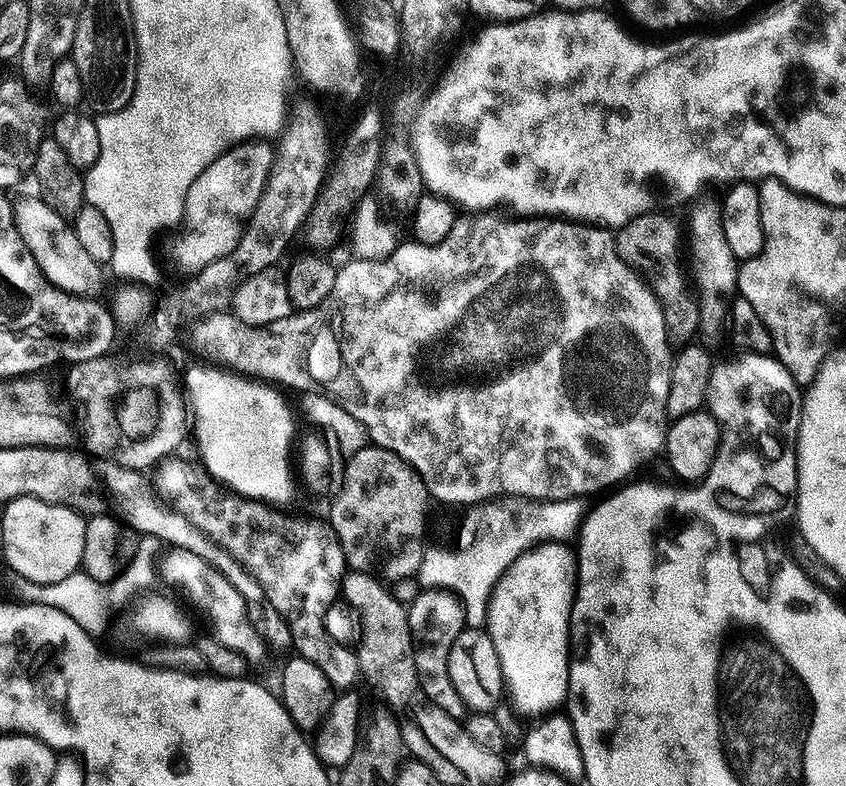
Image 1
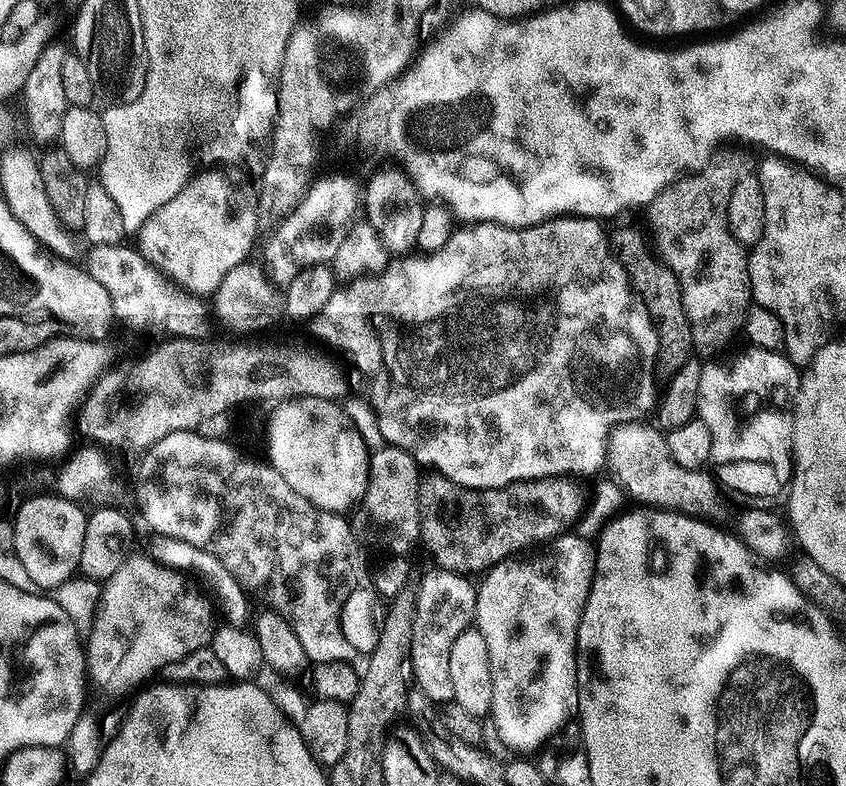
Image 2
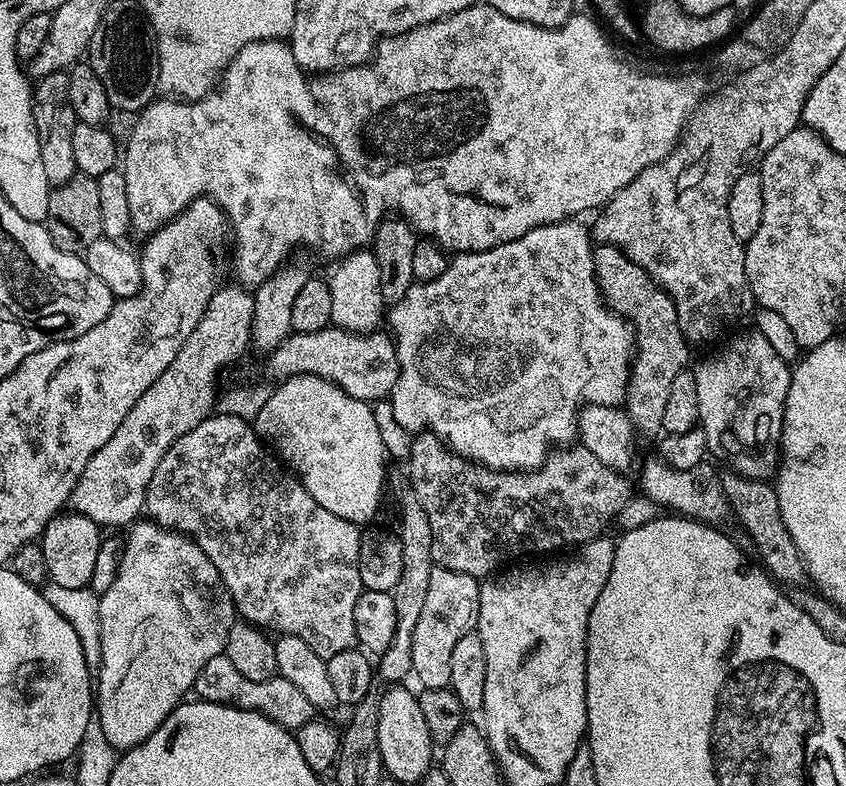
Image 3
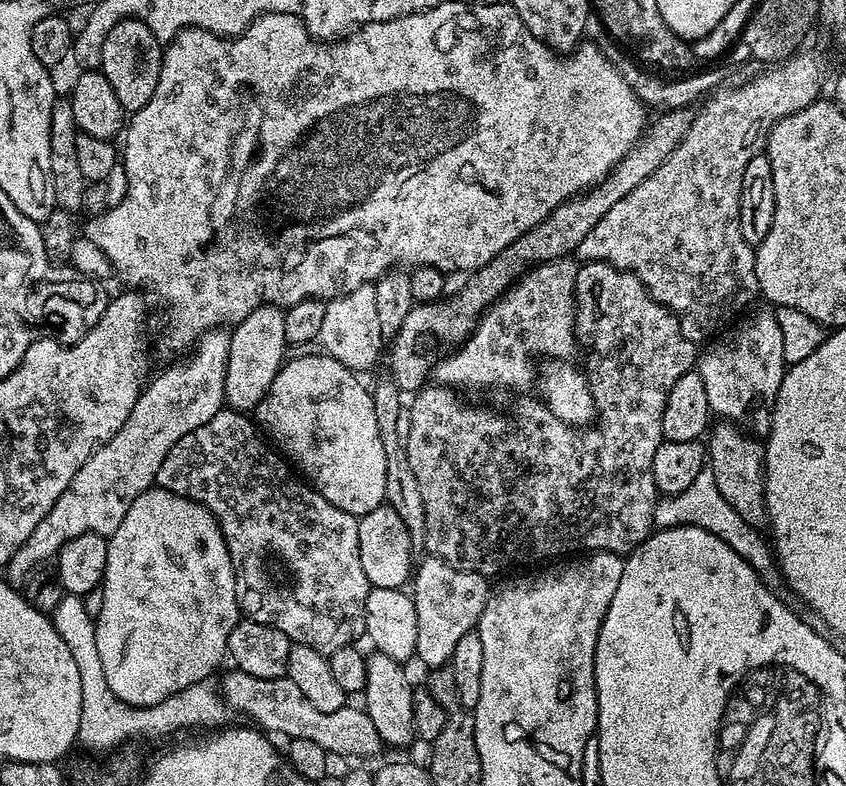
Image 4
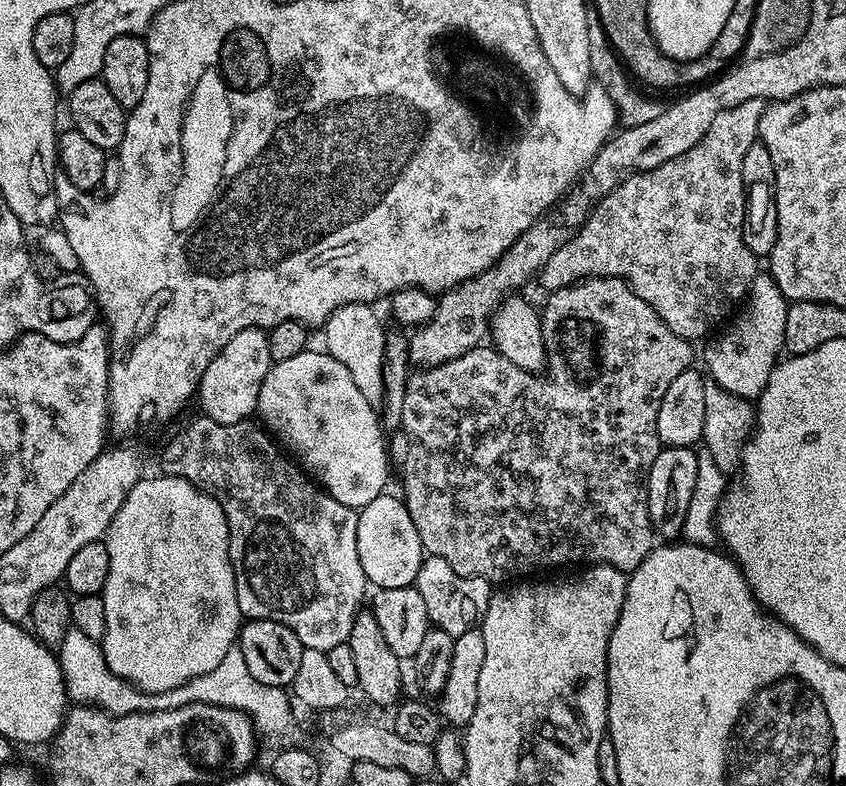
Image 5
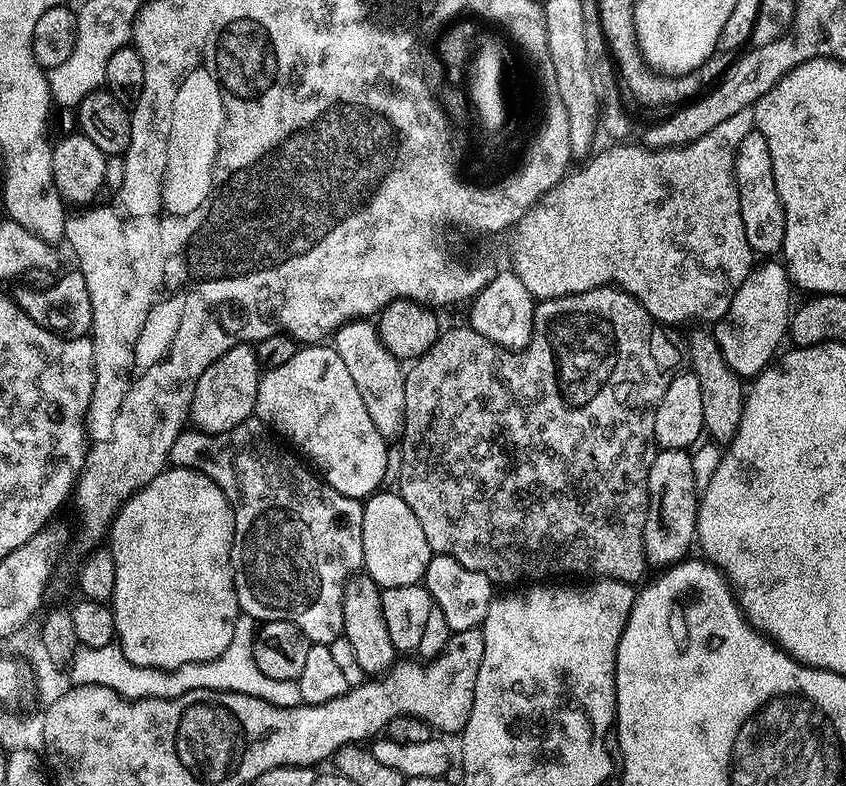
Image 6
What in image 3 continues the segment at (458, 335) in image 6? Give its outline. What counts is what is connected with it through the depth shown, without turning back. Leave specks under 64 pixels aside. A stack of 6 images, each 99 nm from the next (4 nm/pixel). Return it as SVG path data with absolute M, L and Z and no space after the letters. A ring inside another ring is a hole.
M597 243L592 249L596 281L604 302L624 317L636 334L636 350L632 362L632 377L628 380L626 411L633 429L640 432L656 432L662 429L662 413L670 395L670 386L678 374L685 371L690 345L678 326L678 314L674 302L663 288L630 259L622 250L609 244ZM427 430L413 440L416 441L408 452L406 476L418 494L418 502L422 502L422 510L426 510L426 518L430 518L432 563L458 574L487 578L511 561L508 559L512 556L512 548L516 547L528 547L532 552L552 552L555 548L571 549L587 540L595 540L608 523L611 525L615 521L619 511L634 495L623 471L598 462L598 458L583 446L561 447L547 456L539 468L499 472L497 468L486 468L457 456Z

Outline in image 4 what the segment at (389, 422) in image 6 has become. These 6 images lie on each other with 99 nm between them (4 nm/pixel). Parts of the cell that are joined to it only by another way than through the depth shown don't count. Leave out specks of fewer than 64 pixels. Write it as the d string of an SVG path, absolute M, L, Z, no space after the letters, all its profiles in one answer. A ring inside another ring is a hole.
M363 284L358 286L358 290L350 290L346 294L336 296L326 303L326 315L322 321L322 334L318 344L323 355L333 356L342 366L346 366L350 371L357 374L364 374L367 368L372 368L376 364L376 359L381 359L382 349L385 347L386 340L378 326L377 307L374 302L375 290L372 284Z

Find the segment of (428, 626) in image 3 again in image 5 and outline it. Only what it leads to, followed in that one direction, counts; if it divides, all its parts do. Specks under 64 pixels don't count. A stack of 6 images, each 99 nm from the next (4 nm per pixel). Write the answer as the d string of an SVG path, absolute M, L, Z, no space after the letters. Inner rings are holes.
M437 556L425 558L416 575L414 586L426 601L429 621L452 637L461 636L466 630L477 627L483 621L490 606L490 598L494 594L493 585L489 581L458 574L450 567L450 562Z

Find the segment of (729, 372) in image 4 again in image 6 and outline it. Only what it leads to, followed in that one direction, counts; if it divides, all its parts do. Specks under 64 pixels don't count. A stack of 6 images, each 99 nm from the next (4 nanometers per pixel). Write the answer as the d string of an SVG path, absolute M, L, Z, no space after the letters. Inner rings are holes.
M768 258L765 260L768 260L765 264L757 263L753 267L752 273L746 278L746 282L742 282L742 286L738 286L738 294L734 294L734 302L730 302L730 310L726 310L723 318L715 321L714 324L714 335L722 350L722 358L726 358L726 366L730 366L730 370L734 370L737 376L741 378L755 378L769 364L773 363L774 357L781 351L780 343L783 340L785 342L789 335L789 320L794 311L792 304L794 285L788 278L787 268L779 259Z

